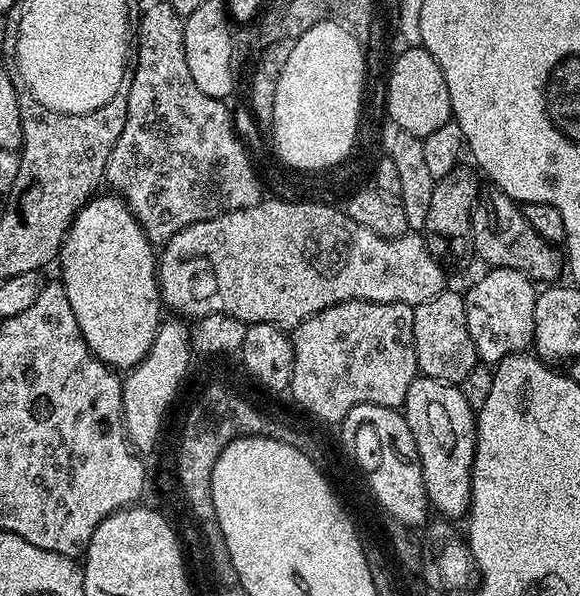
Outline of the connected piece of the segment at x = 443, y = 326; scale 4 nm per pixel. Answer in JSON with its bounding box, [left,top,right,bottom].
[414,291,478,385]

